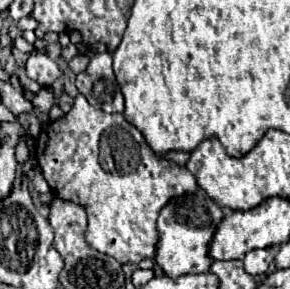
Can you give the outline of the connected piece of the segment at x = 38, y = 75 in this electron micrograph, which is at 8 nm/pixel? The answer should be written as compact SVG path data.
M35 52L27 58L27 76L31 80L35 80L39 86L45 86L45 84L53 84L59 76L61 76L61 70L57 66L55 60L51 60L47 54L41 54L41 52Z

